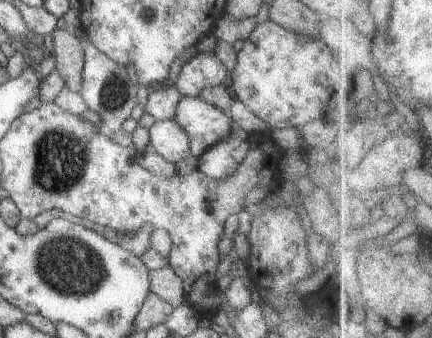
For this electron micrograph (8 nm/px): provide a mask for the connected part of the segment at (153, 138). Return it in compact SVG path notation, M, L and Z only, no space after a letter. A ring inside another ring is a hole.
M157 120L148 128L149 144L167 162L176 164L191 155L186 131L174 120Z

